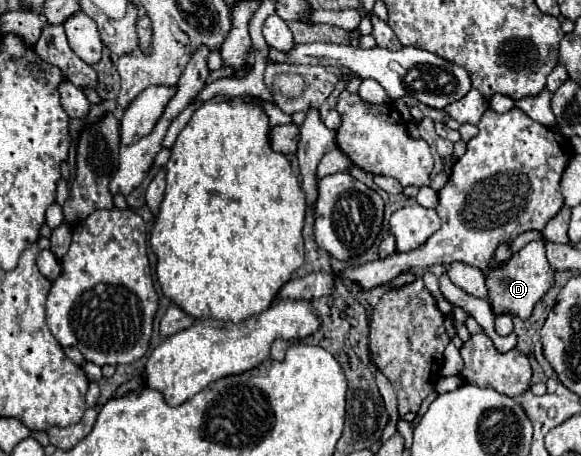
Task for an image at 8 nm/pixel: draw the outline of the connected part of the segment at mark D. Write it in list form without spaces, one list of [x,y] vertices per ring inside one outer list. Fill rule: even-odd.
[[[528,242],[522,250],[514,252],[510,260],[502,264],[492,264],[484,272],[484,278],[486,278],[486,288],[488,288],[486,300],[492,306],[494,314],[514,314],[520,320],[528,320],[536,302],[554,284],[554,270],[546,258],[546,244]]]

